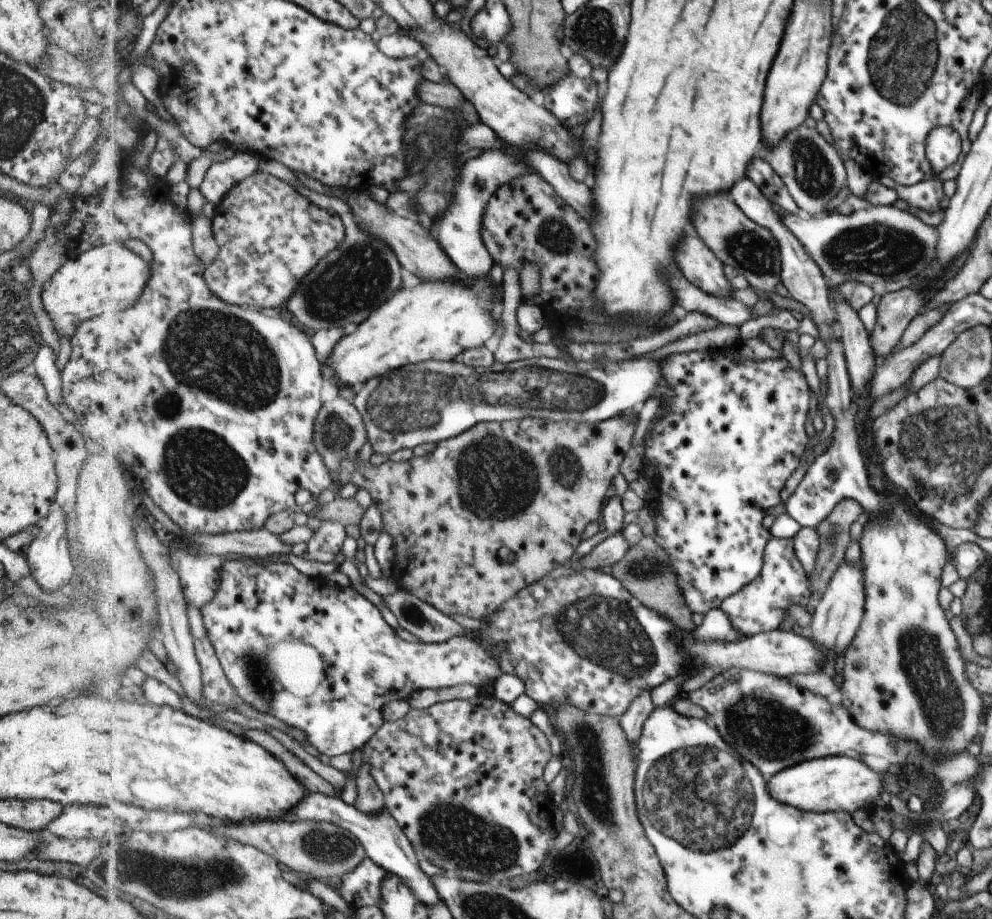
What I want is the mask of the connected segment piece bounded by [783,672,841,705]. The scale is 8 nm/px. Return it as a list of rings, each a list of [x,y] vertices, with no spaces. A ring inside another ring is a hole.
[[[821,672],[794,674],[783,678],[790,681],[795,688],[826,698],[831,705],[837,705],[840,702],[841,693],[838,678],[827,677]]]

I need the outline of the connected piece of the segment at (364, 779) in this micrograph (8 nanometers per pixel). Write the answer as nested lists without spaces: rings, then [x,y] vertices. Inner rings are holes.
[[[365,763],[357,773],[357,798],[354,805],[367,814],[379,812],[386,806],[384,792],[372,775],[372,766]]]

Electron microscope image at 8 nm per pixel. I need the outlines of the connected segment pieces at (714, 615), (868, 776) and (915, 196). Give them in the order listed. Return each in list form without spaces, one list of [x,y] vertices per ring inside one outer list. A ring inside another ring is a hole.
[[[721,608],[709,611],[704,615],[704,621],[692,636],[698,641],[738,643],[745,638],[735,628],[731,617]]]
[[[847,754],[831,755],[804,759],[799,764],[776,772],[768,778],[768,789],[773,800],[803,812],[841,811],[851,814],[854,810],[867,810],[873,806],[871,802],[880,794],[879,775],[876,771],[869,770],[863,761],[847,758]]]
[[[931,177],[909,186],[895,186],[898,198],[907,202],[907,206],[922,208],[925,212],[938,210],[939,200],[945,195],[943,184],[939,177]]]

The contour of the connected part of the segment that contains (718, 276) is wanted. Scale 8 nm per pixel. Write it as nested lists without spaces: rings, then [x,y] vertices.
[[[687,234],[675,252],[677,266],[693,284],[715,296],[729,296],[733,286],[725,274],[725,264],[699,236]]]

